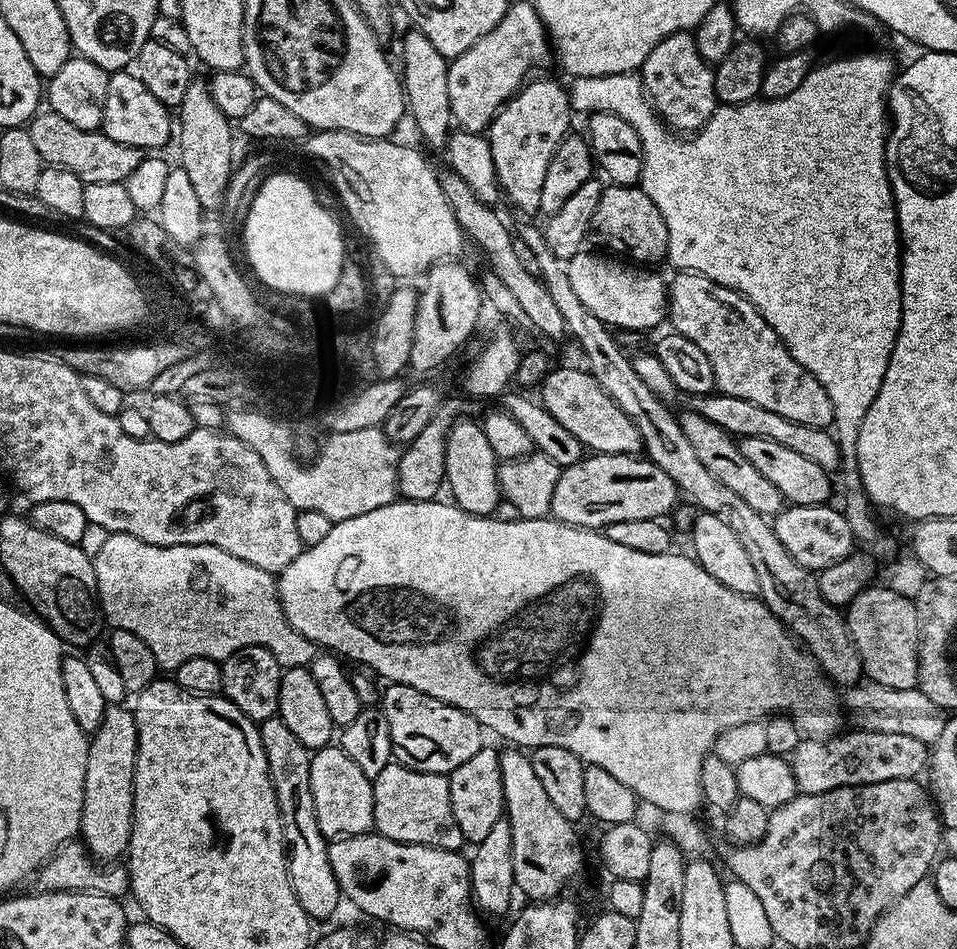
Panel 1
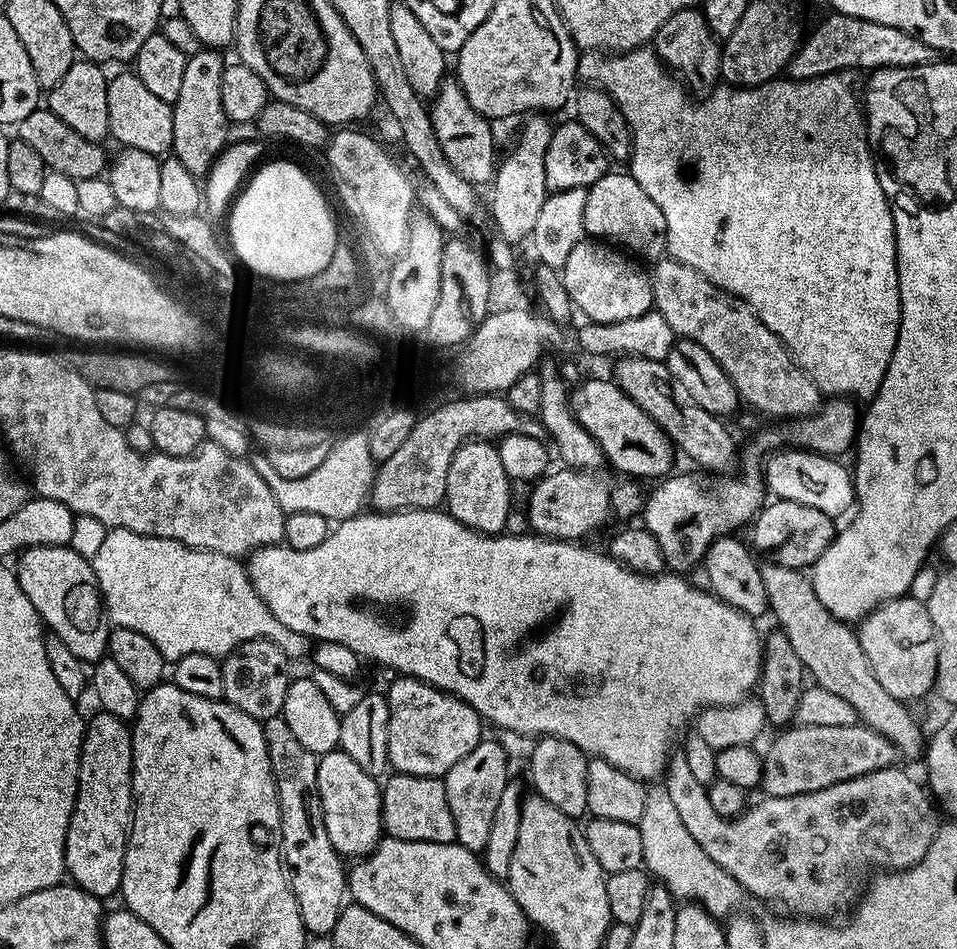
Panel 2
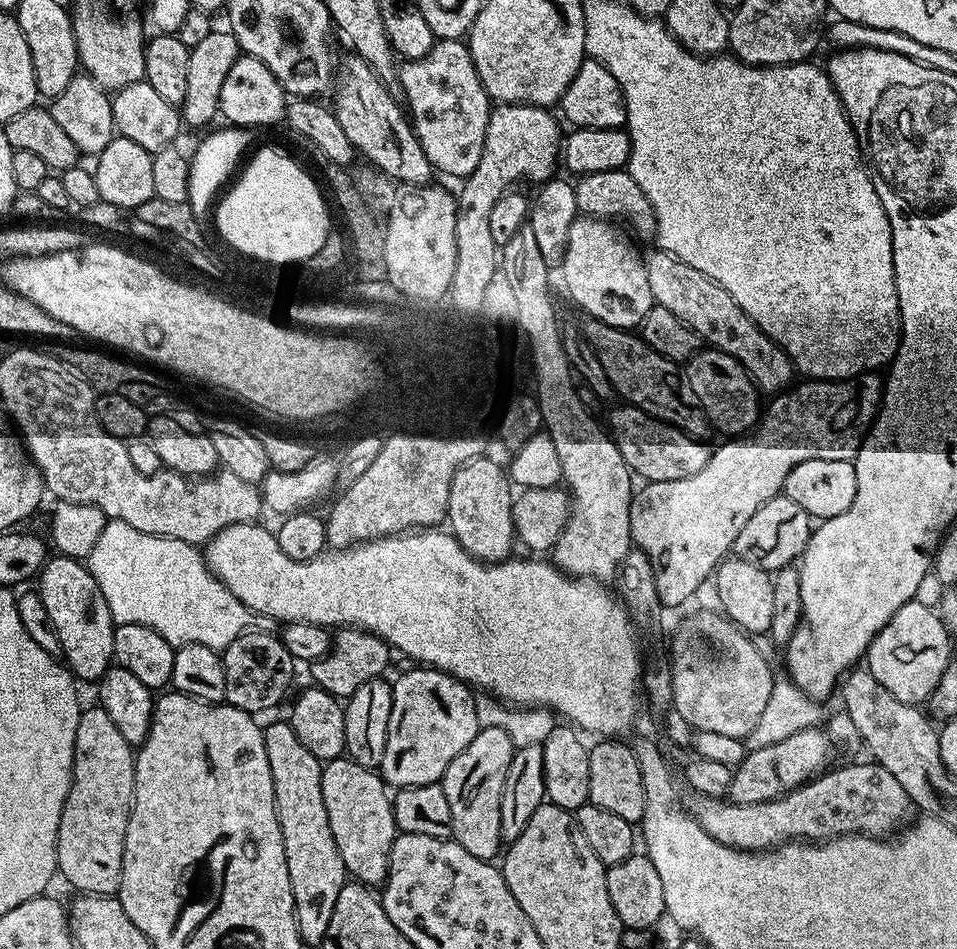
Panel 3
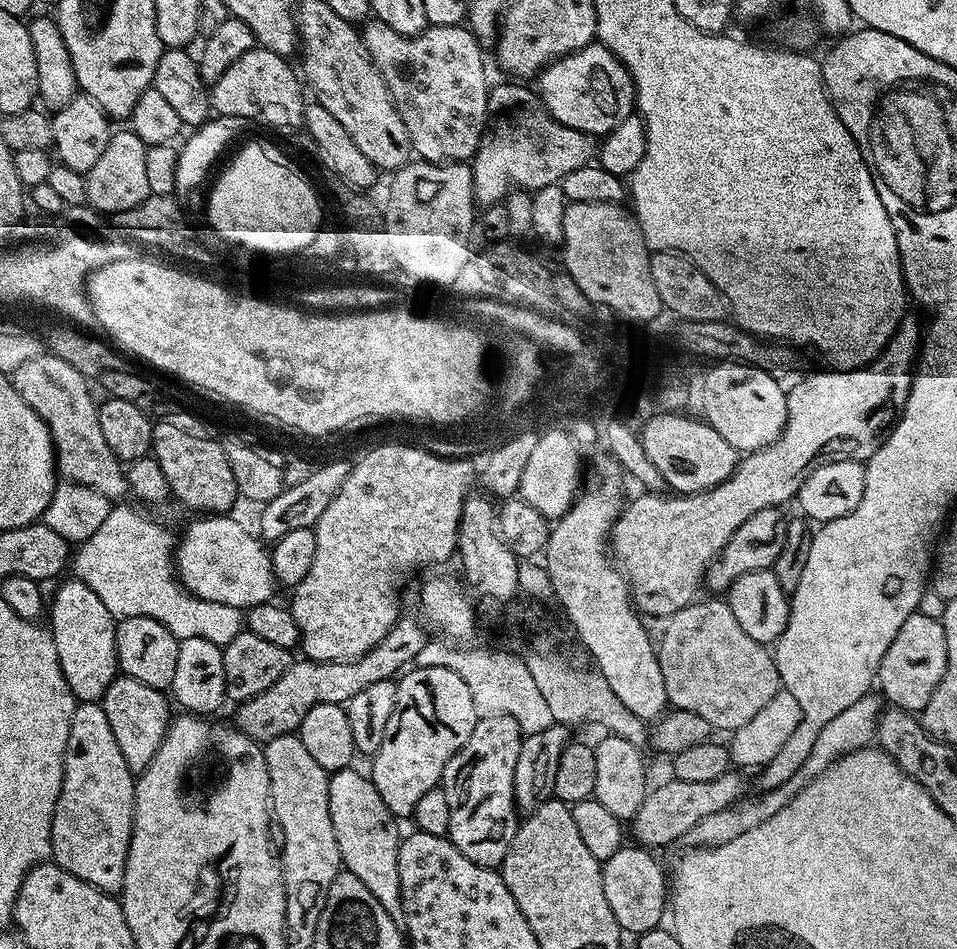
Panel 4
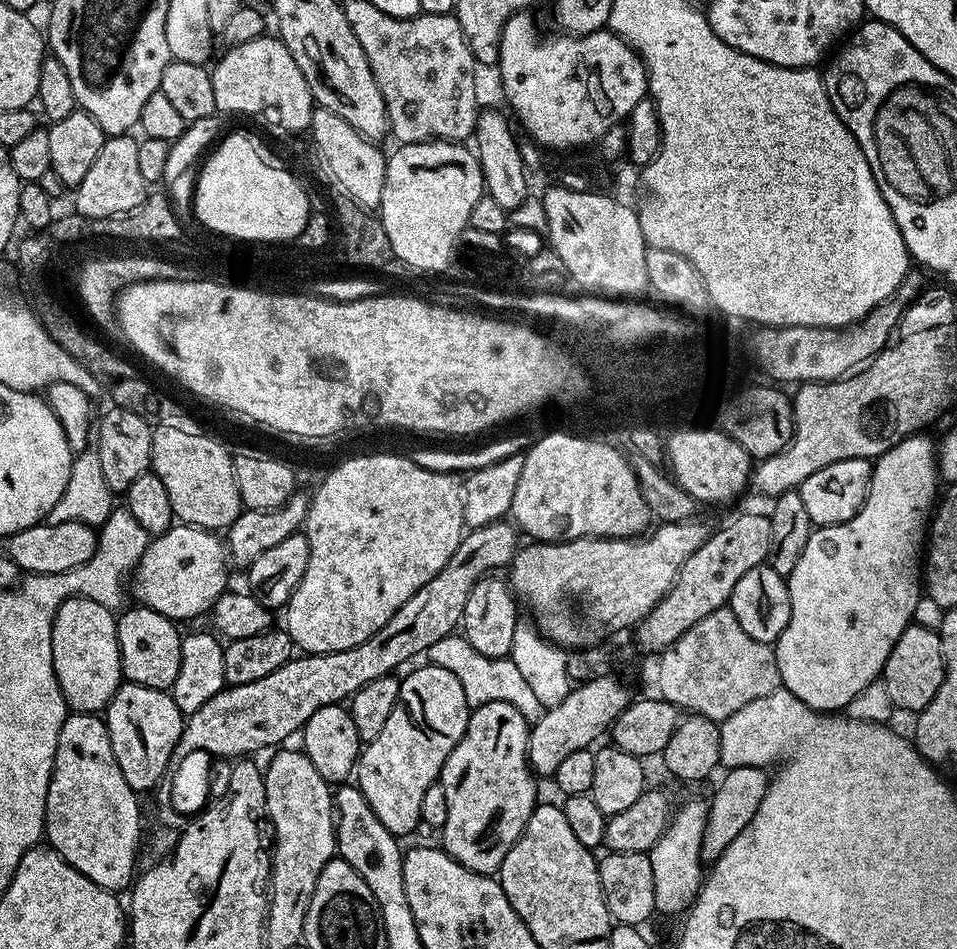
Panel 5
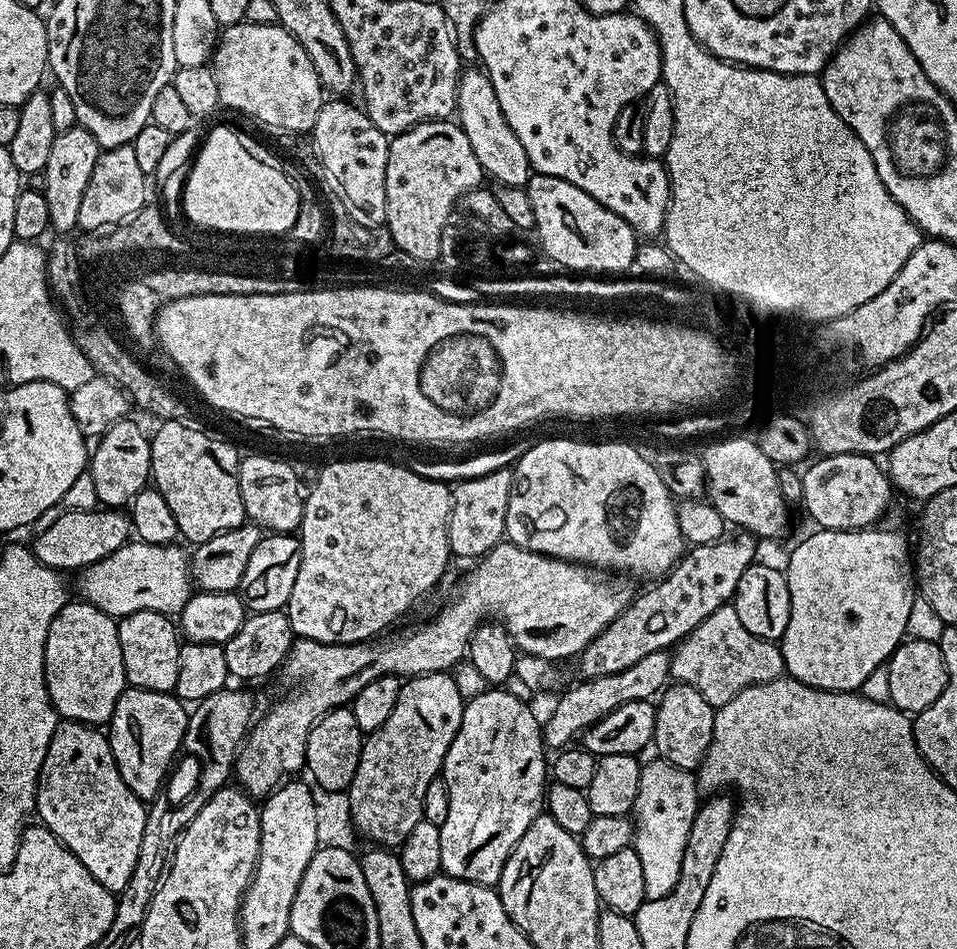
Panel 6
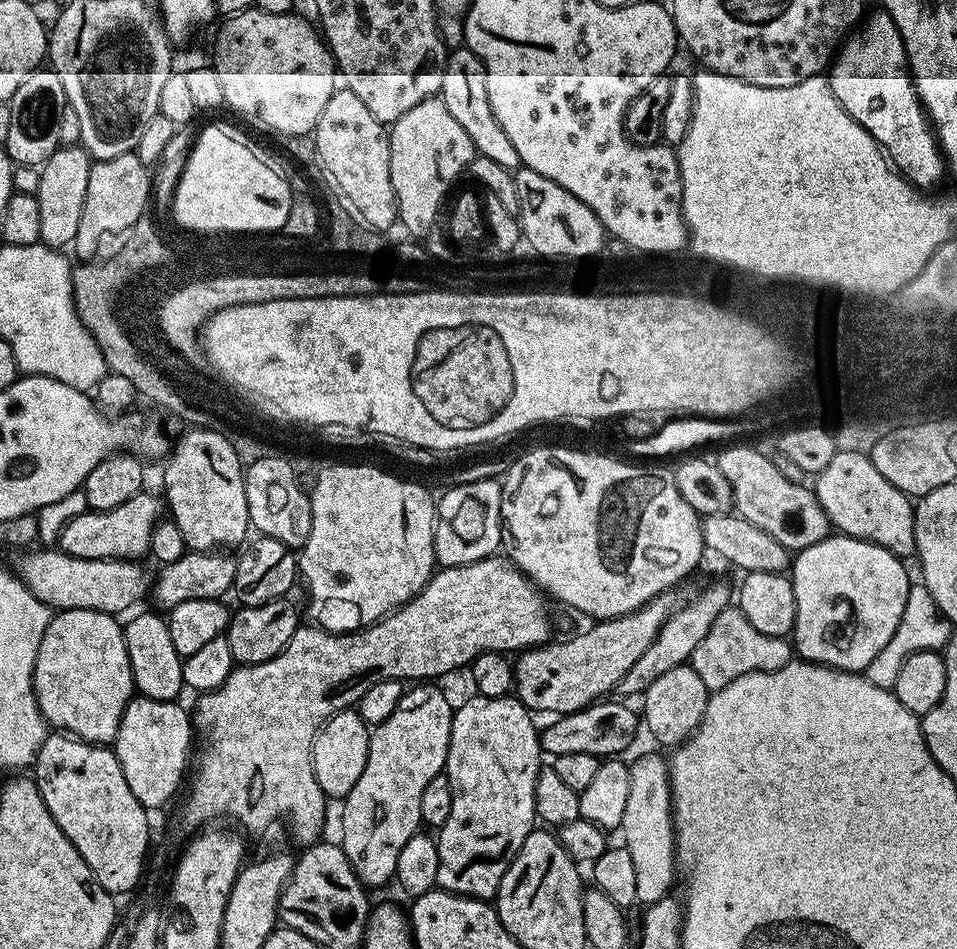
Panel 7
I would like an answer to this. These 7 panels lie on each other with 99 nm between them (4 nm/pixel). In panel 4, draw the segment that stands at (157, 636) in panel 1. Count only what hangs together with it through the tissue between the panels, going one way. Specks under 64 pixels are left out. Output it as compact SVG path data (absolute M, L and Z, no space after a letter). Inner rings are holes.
M124 502L112 506L106 522L75 549L73 566L73 577L102 599L113 619L149 616L162 622L179 641L197 636L221 646L242 631L241 609L206 602L182 587L174 571L174 536L172 540L162 525L127 508Z

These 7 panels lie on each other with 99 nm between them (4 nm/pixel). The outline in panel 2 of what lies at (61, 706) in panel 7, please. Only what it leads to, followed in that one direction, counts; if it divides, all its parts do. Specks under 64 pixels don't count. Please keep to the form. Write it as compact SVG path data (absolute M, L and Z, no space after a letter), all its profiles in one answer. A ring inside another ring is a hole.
M58 546L26 548L19 553L18 559L20 561L14 564L18 582L51 635L62 638L66 647L82 661L105 659L110 621L91 563L72 547Z

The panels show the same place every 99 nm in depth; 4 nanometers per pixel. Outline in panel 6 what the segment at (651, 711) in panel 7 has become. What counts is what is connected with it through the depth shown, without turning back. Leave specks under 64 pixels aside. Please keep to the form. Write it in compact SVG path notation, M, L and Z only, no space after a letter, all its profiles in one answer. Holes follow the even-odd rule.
M676 682L665 687L656 704L656 721L652 735L655 755L681 770L699 769L712 741L715 721L716 712L712 704L706 702L706 698L702 698L702 694L694 690L694 686Z

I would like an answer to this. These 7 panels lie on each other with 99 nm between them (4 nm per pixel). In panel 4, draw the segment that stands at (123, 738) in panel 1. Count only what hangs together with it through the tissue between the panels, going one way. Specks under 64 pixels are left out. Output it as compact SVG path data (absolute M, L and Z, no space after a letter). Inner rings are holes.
M77 703L70 722L70 738L66 738L62 790L52 819L54 863L90 886L109 894L119 893L124 886L132 837L135 793L134 773L122 758L122 750L118 750L103 703Z

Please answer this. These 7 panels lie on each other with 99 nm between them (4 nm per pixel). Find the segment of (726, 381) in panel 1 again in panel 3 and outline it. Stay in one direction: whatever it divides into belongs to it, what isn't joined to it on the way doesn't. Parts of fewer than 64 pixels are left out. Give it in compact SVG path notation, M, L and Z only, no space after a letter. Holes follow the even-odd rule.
M653 250L647 253L644 265L653 301L670 310L670 314L674 314L686 327L692 328L705 345L733 356L748 371L748 376L761 393L779 394L793 383L794 365L787 352L752 321L746 310L742 310L742 306L738 306L738 302L734 302L718 282L706 278L702 270L694 270L694 266L669 252Z

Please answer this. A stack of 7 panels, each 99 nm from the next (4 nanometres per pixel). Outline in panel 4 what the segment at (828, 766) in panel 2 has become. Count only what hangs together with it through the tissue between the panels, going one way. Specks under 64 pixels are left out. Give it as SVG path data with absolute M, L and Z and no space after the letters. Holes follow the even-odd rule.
M729 770L711 782L682 782L668 778L665 784L660 784L657 788L655 785L644 797L642 806L638 806L630 821L631 835L632 832L636 835L635 843L649 850L657 850L656 848L664 848L675 840L683 841L689 830L702 818L717 810L726 810L745 795L743 775L745 776L743 771Z

